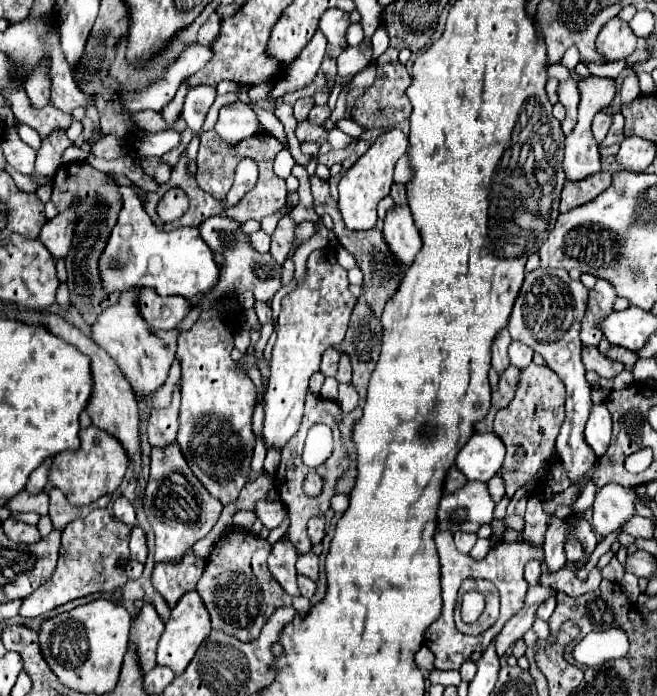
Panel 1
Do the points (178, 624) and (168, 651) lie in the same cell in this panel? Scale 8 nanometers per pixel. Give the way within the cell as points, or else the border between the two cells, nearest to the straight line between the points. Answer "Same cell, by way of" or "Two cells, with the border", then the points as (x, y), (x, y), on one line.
Same cell, by way of (167, 637)

